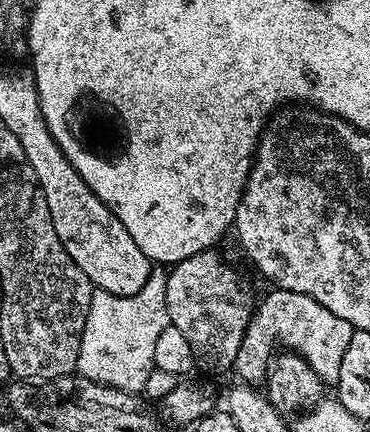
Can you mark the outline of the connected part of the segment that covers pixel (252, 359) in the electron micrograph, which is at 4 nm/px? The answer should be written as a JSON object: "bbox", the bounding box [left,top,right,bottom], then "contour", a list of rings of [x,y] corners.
{"bbox":[233,289,353,387],"contour":[[[280,289],[270,290],[263,297],[263,302],[250,314],[247,329],[243,332],[233,373],[240,377],[240,382],[251,387],[259,387],[267,380],[268,364],[273,357],[271,344],[276,341],[284,350],[303,357],[304,361],[320,376],[327,387],[339,385],[341,359],[345,359],[345,350],[353,332],[351,324],[321,307],[317,299],[301,295],[297,291]]]}

